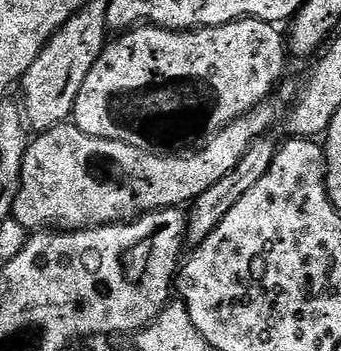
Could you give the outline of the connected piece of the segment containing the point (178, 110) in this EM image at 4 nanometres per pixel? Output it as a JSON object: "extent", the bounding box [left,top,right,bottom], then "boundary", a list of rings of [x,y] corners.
{"extent":[71,19,287,155],"boundary":[[[236,19],[234,23],[224,23],[218,27],[198,27],[191,31],[173,31],[169,27],[156,25],[134,25],[122,31],[112,41],[106,42],[100,57],[91,65],[91,73],[87,73],[87,81],[83,81],[83,89],[79,89],[79,97],[75,97],[75,105],[71,116],[72,122],[83,133],[91,133],[91,137],[103,137],[115,141],[127,141],[127,145],[135,145],[144,151],[153,151],[157,155],[184,155],[205,146],[215,138],[227,125],[231,125],[242,115],[256,111],[266,102],[265,98],[277,87],[281,74],[285,71],[285,55],[287,43],[276,26],[264,23],[261,19]]]}

